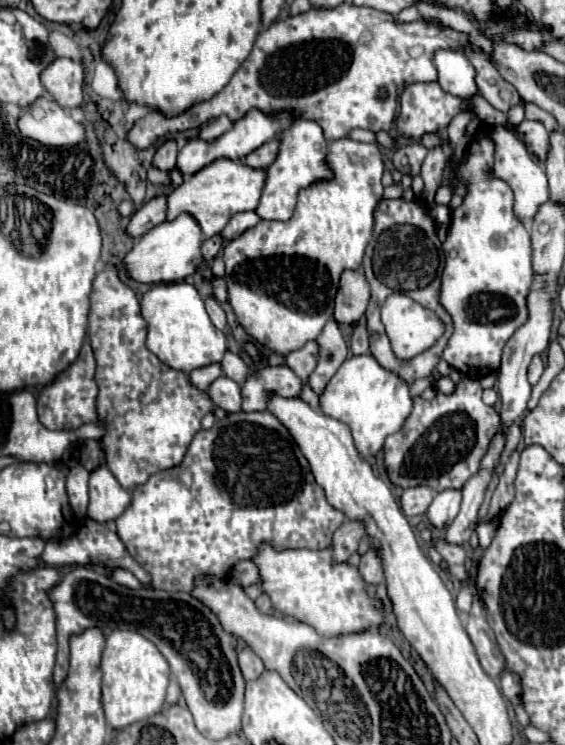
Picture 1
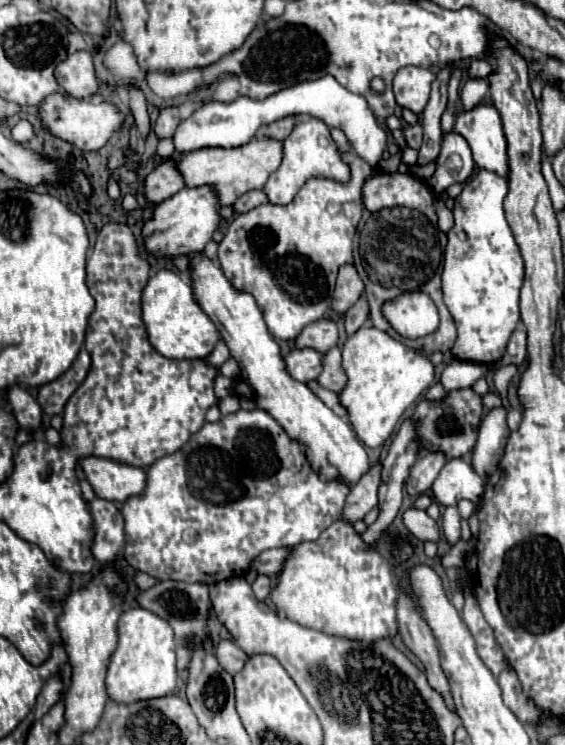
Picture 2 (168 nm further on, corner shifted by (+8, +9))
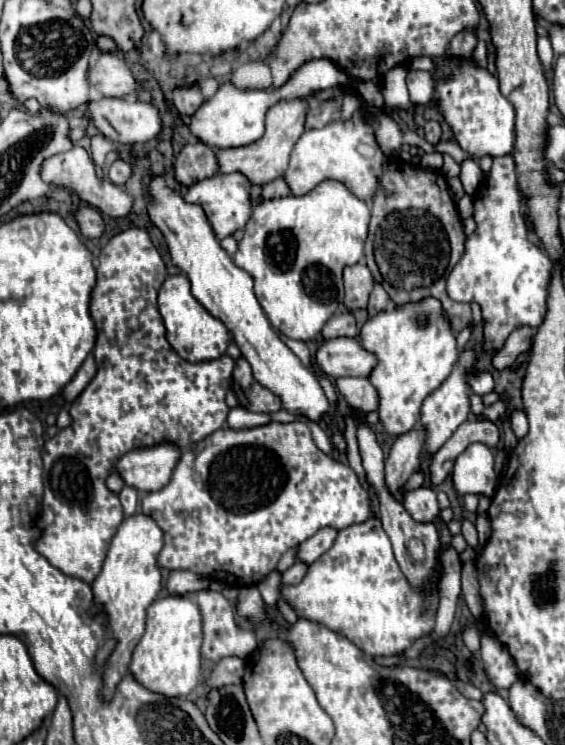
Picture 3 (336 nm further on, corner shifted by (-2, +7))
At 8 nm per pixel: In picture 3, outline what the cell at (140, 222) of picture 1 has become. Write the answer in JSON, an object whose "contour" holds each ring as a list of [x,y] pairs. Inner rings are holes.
{"contour":[[[202,142],[186,144],[174,160],[174,178],[182,186],[194,186],[196,182],[214,176],[216,170],[218,164],[214,152]]]}

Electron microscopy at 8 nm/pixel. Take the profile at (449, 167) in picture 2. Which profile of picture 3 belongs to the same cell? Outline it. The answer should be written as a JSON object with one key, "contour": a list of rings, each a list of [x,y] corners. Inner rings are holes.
{"contour":[[[466,158],[464,162],[460,162],[460,168],[462,168],[460,170],[460,182],[464,186],[464,192],[468,196],[474,196],[478,186],[482,184],[482,178],[484,178],[482,170],[474,158]]]}

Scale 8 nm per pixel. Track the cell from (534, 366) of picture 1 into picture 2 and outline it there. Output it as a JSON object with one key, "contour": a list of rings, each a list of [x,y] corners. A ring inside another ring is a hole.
{"contour":[[[518,328],[516,332],[512,332],[502,360],[494,362],[494,366],[506,366],[506,364],[520,366],[520,364],[524,364],[526,356],[528,356],[528,350],[526,350],[526,330]]]}

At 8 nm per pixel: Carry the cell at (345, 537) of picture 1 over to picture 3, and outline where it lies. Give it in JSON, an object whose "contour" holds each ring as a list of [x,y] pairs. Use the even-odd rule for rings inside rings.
{"contour":[[[414,428],[406,434],[400,434],[390,448],[384,468],[384,480],[390,494],[394,494],[406,480],[420,468],[420,448],[424,442],[424,430]]]}

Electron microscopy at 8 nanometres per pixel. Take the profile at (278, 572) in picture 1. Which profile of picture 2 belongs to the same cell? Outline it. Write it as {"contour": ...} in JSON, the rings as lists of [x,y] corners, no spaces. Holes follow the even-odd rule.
{"contour":[[[336,520],[318,540],[298,544],[284,564],[278,586],[272,590],[278,612],[306,628],[350,640],[382,640],[398,632],[394,580],[388,560],[376,546],[368,546],[362,534],[346,520]]]}

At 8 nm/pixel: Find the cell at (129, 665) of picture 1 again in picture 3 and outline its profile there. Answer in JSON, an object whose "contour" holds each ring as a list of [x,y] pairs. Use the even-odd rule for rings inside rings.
{"contour":[[[166,596],[146,610],[146,632],[140,638],[132,662],[132,676],[150,692],[164,696],[188,696],[200,678],[202,616],[192,596]]]}

